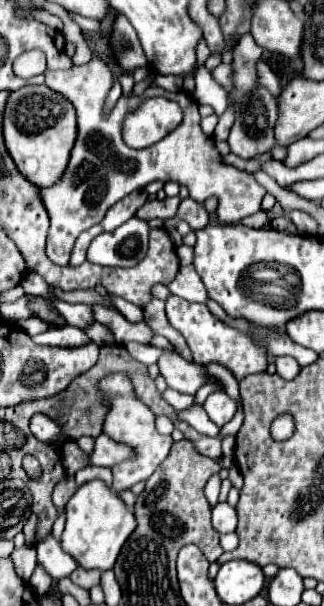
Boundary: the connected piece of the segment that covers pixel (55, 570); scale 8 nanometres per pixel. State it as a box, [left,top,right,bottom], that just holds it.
[38,535,78,577]

